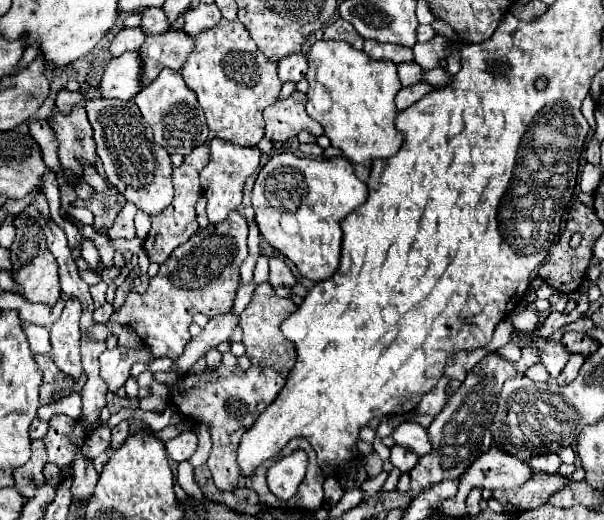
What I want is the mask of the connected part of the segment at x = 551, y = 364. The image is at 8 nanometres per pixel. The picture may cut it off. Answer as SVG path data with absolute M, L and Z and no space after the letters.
M512 337L510 343L520 345L520 347L524 347L524 345L534 345L534 347L538 347L538 349L540 349L540 357L542 357L540 363L548 369L548 373L550 373L552 379L556 379L556 377L560 375L560 371L564 369L564 365L568 363L568 359L570 359L570 355L572 355L572 353L566 351L566 347L562 347L560 343L546 341L544 337L536 337L536 339L528 341L528 343L522 341L522 339Z

